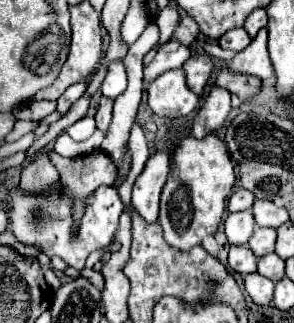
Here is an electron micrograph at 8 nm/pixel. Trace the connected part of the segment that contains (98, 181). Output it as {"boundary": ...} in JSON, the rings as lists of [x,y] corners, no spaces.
{"boundary":[[[49,150],[49,160],[57,168],[61,176],[63,194],[73,198],[73,228],[71,238],[77,236],[79,220],[85,212],[85,198],[91,196],[99,186],[113,184],[117,178],[117,166],[107,160],[107,154],[103,150],[93,150],[83,156],[75,158],[63,158],[55,150]]]}

